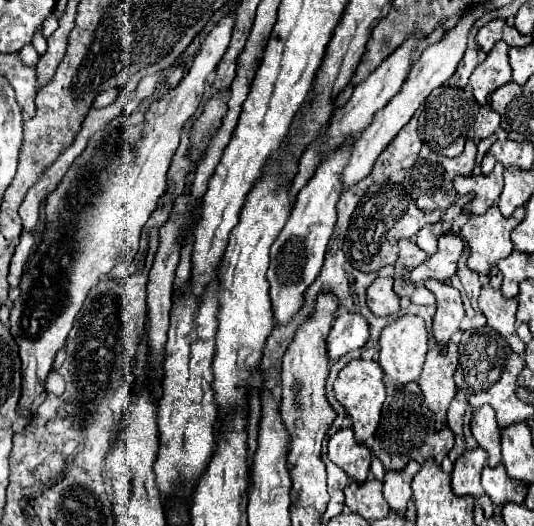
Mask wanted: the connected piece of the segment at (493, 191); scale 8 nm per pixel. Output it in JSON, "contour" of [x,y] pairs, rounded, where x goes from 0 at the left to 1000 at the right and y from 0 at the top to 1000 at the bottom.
{"contour":[[[929,314],[918,333],[880,333],[880,337],[854,337],[850,359],[858,371],[888,367],[888,378],[873,390],[876,409],[899,409],[910,405],[914,394],[921,394],[936,367],[940,367],[940,314]]]}

